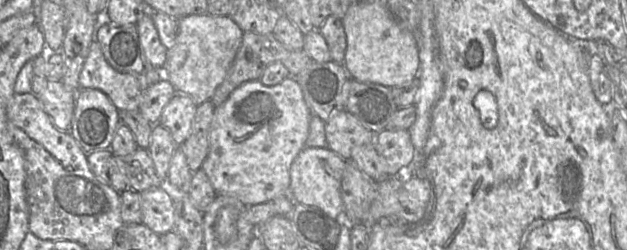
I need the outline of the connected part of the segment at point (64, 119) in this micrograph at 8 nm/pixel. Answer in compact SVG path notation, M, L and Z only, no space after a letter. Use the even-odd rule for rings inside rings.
M49 81L45 90L37 96L42 101L54 126L62 132L68 132L76 93L59 81Z

